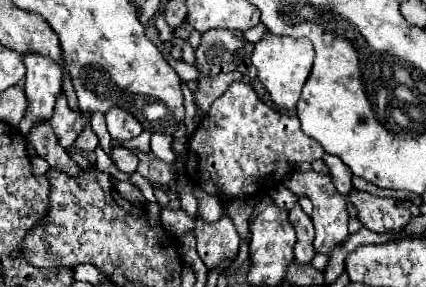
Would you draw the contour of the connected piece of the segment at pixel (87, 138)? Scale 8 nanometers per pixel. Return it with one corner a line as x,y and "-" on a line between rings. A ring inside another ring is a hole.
84,126
84,130
80,132
80,136
78,136
76,142
74,142
74,148
76,148
76,150
92,152
92,150
98,148
98,144
100,144
100,140
98,140
98,136
94,134
94,130
92,130
90,126

